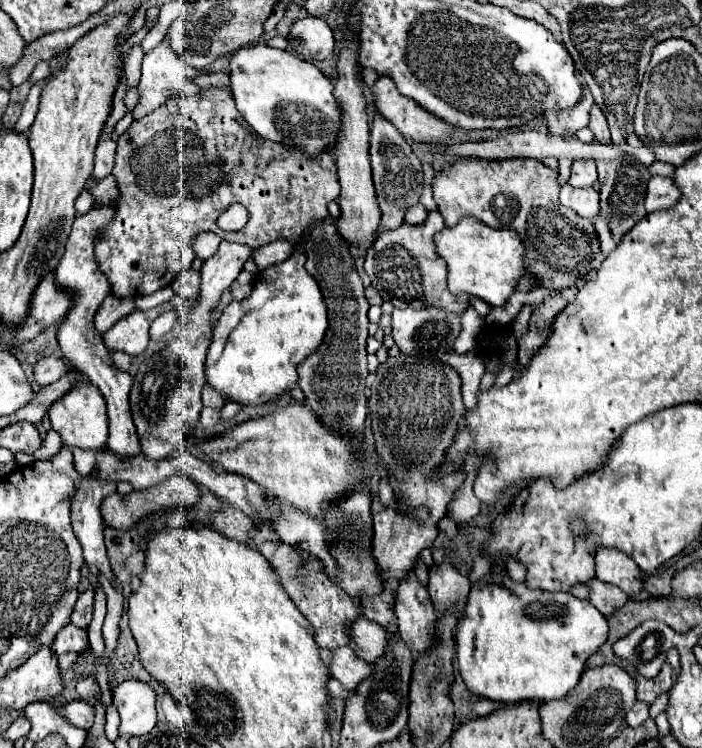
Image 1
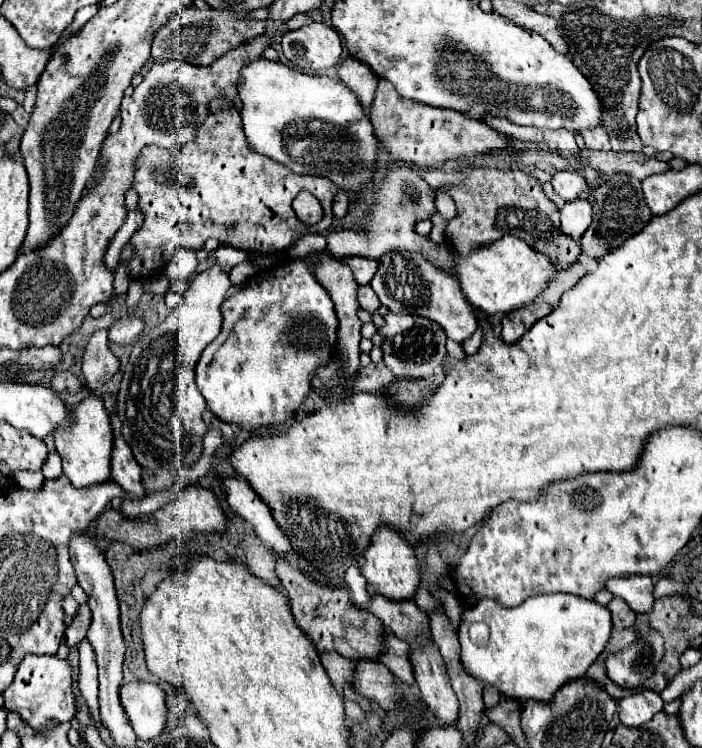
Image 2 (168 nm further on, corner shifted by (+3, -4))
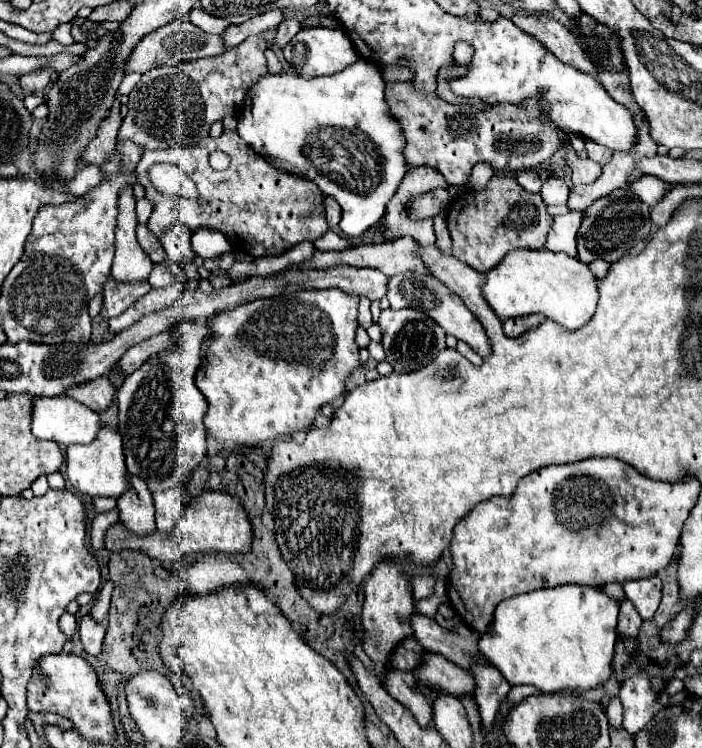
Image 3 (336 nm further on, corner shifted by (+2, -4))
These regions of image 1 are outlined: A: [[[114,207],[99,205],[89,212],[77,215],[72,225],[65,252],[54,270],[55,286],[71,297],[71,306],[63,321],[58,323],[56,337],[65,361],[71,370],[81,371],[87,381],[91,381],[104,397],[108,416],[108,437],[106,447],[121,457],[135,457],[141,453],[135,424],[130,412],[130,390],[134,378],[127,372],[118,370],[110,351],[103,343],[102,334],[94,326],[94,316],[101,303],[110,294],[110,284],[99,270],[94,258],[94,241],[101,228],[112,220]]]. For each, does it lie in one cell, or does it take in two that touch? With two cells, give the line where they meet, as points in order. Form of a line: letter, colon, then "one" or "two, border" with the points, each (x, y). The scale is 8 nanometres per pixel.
A: one

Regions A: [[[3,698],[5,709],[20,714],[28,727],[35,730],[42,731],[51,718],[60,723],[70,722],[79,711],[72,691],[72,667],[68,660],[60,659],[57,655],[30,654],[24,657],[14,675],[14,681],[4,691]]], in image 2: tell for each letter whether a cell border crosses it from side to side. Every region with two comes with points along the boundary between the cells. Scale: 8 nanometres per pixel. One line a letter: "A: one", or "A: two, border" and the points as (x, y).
A: one

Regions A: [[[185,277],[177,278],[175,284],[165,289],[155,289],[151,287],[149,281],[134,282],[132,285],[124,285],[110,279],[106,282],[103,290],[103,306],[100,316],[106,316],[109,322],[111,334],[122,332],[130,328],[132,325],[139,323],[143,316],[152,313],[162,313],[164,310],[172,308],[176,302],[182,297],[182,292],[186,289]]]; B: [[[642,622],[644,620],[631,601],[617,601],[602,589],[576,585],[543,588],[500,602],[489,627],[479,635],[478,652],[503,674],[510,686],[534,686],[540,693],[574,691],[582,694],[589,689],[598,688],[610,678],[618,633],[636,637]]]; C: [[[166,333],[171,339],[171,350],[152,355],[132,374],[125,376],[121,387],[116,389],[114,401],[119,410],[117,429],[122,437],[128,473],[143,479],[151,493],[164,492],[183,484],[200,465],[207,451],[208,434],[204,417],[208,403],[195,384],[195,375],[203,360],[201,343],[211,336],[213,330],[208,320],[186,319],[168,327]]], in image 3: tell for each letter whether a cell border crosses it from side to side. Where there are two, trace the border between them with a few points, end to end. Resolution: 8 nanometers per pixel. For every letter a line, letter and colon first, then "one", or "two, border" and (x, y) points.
A: two, border (152, 288), (138, 297), (121, 313), (108, 319)
B: two, border (620, 601), (616, 625), (618, 632)
C: one

